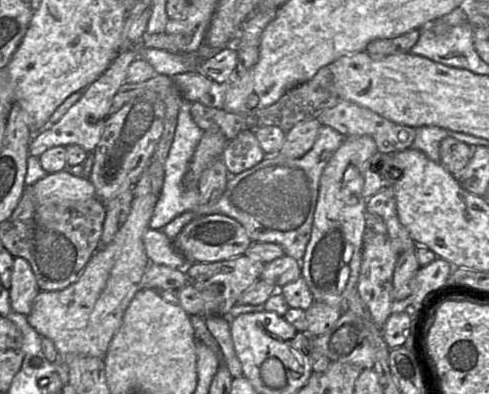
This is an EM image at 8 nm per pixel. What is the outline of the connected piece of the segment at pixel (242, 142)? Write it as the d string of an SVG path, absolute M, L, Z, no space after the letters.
M247 129L228 142L221 158L230 176L235 176L259 164L266 154L256 139L254 129Z

